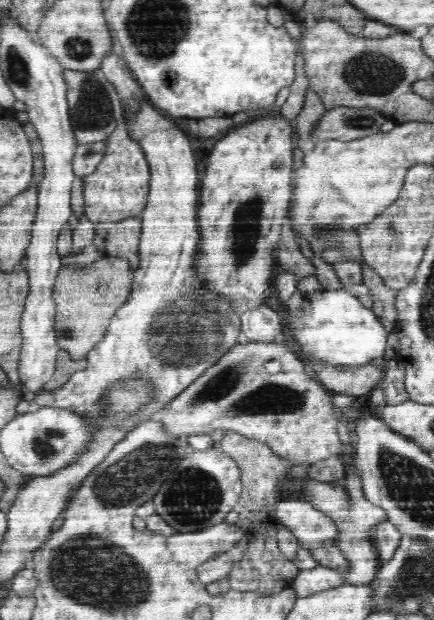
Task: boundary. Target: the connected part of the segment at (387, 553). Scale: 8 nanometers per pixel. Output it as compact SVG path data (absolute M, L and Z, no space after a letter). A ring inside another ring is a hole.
M391 520L381 521L373 526L371 531L372 547L376 553L379 565L384 565L393 559L404 533Z

